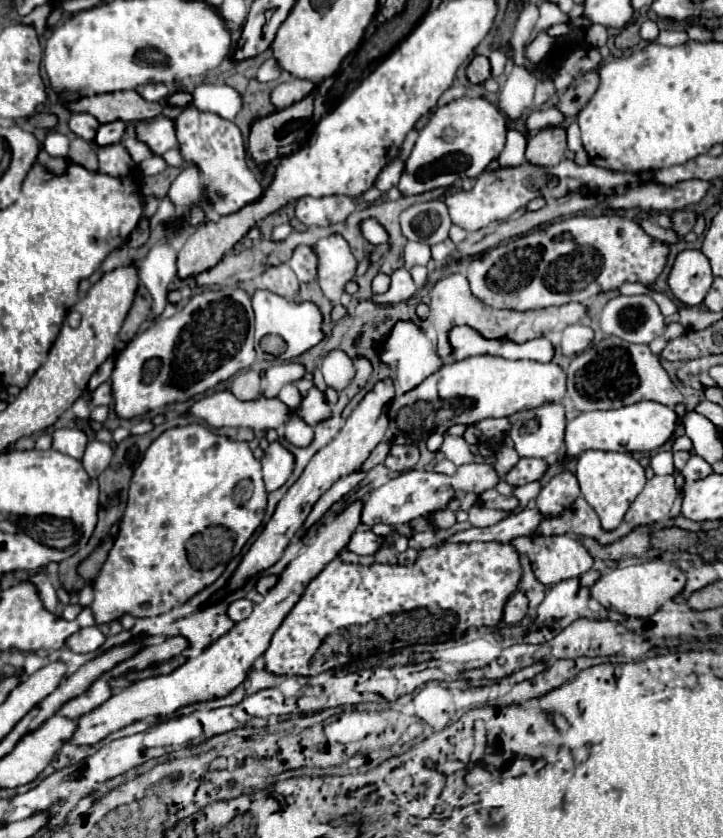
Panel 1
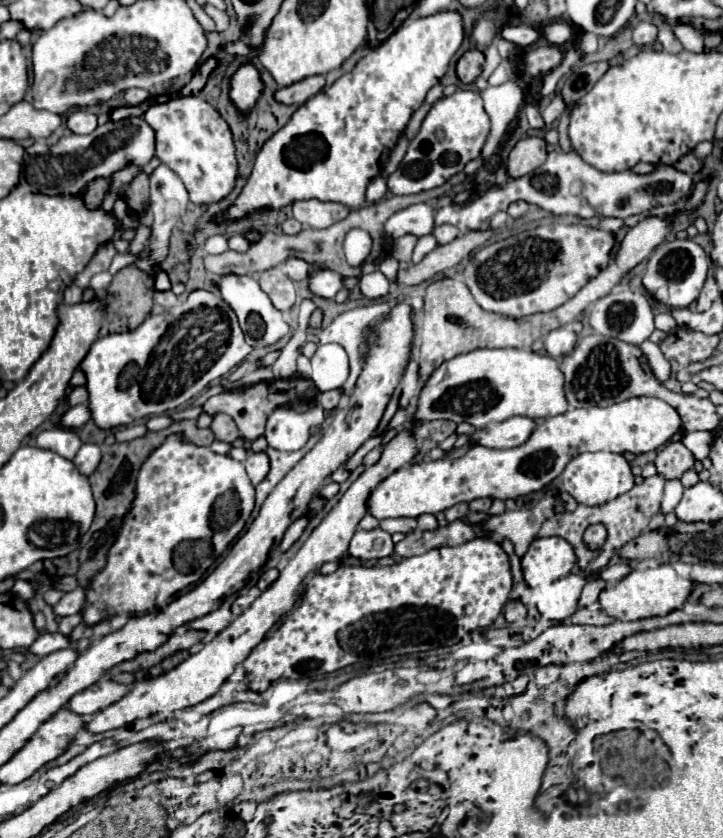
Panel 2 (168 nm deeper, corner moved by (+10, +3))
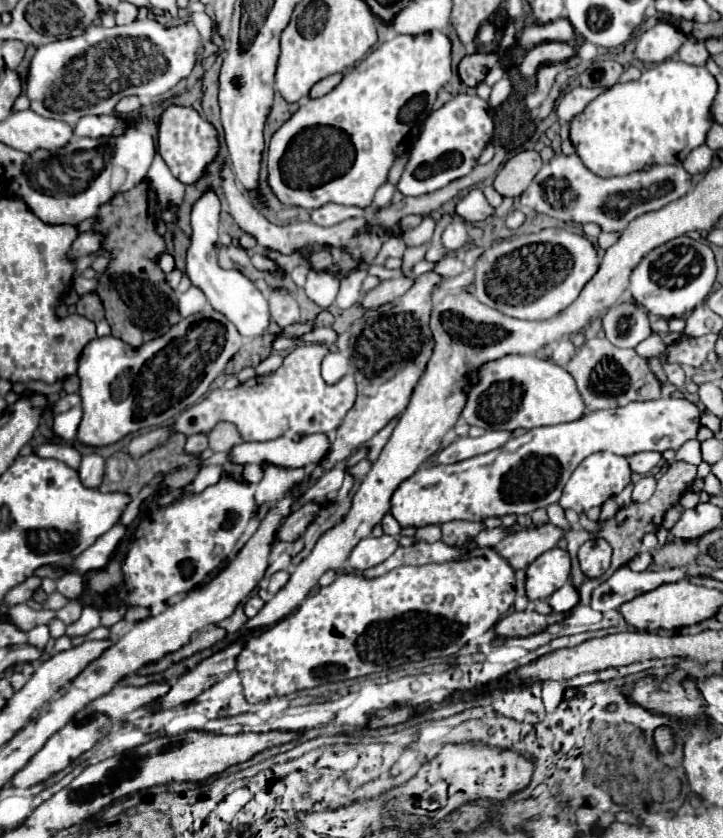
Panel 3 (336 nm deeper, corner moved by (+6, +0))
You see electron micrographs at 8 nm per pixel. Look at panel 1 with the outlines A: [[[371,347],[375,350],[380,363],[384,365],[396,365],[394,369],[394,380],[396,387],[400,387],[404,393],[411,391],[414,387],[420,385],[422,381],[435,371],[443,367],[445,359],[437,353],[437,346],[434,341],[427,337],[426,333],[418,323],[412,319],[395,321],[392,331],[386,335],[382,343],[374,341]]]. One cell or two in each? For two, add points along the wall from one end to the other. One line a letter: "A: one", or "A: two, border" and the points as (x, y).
A: one

